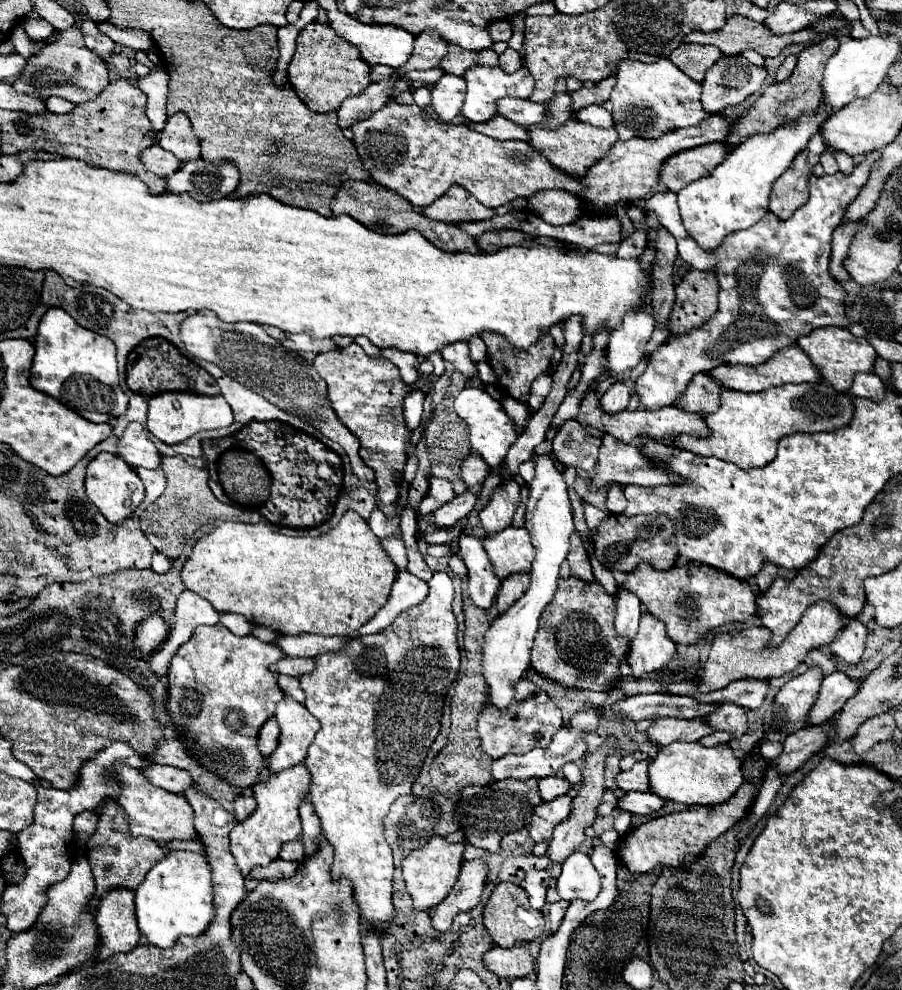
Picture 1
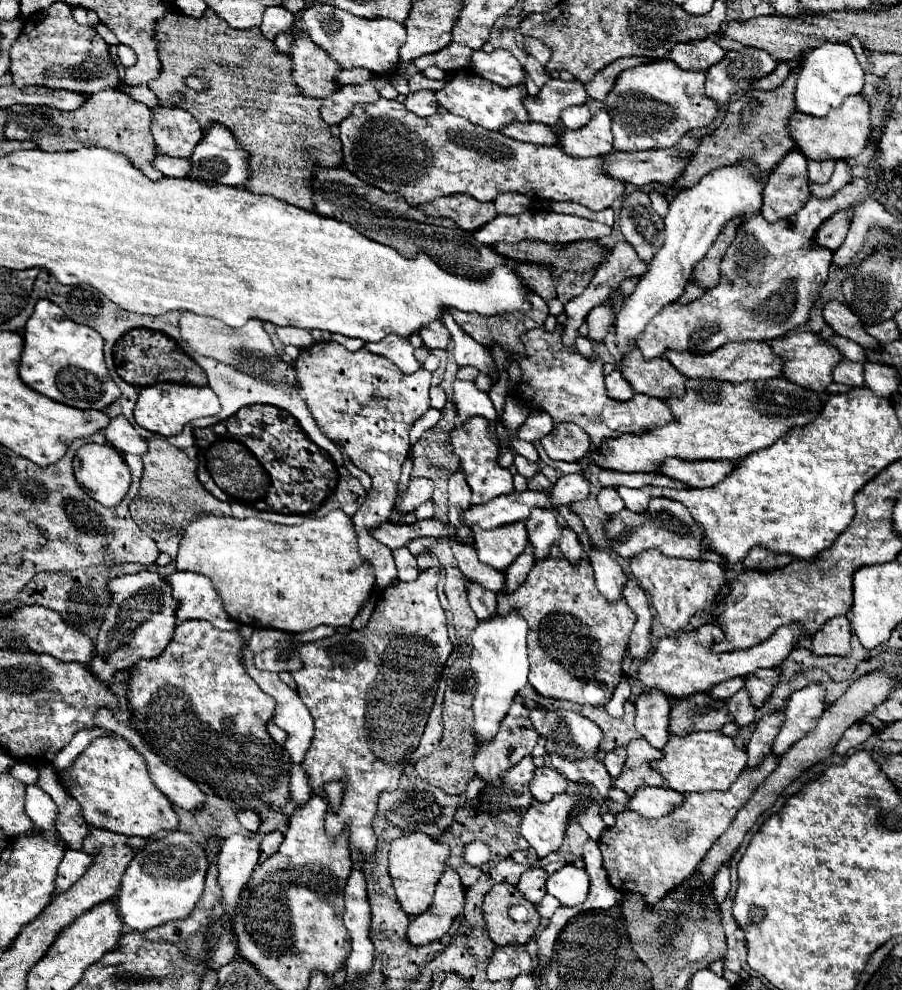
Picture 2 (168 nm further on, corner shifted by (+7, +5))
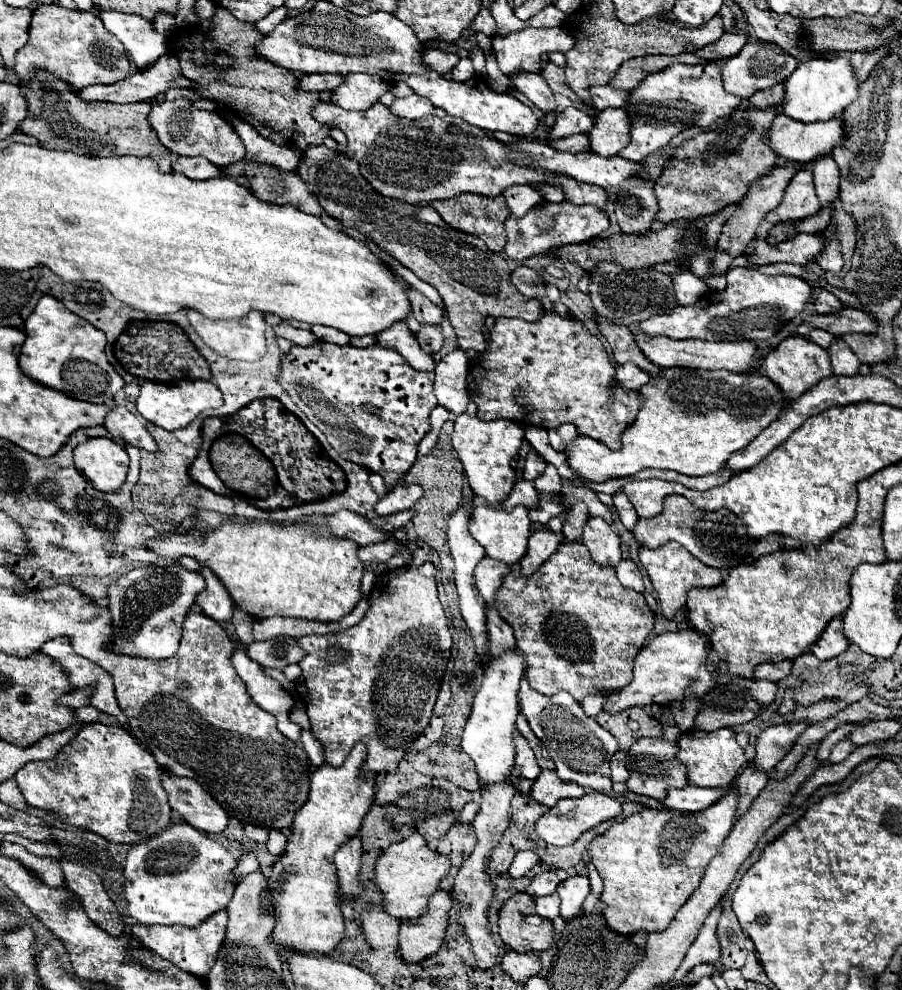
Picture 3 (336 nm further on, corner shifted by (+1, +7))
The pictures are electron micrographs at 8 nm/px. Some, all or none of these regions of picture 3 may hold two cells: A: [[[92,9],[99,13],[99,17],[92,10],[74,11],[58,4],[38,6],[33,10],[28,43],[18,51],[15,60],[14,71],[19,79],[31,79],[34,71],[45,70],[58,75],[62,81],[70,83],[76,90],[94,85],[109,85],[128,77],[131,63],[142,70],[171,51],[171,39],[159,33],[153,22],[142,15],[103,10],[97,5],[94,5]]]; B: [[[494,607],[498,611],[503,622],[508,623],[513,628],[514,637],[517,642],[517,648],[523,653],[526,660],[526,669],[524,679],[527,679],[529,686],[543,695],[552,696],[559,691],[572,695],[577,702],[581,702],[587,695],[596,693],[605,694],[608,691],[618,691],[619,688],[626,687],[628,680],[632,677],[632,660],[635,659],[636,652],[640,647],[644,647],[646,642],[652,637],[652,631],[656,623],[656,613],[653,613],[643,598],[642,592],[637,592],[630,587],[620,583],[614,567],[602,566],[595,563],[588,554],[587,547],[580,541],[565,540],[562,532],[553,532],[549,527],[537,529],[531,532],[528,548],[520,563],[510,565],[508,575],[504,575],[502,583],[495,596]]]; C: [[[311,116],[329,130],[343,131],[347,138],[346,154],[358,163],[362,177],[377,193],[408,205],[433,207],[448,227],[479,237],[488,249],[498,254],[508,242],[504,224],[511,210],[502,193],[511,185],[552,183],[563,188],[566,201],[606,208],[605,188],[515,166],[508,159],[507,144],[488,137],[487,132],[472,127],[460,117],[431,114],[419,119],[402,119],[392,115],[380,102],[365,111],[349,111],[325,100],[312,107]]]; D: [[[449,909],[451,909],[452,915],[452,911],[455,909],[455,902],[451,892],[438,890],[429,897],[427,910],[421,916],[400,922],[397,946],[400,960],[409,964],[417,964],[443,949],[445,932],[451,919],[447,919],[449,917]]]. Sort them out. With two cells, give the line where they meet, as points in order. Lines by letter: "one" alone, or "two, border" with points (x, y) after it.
A: two, border (99, 16), (102, 24), (123, 45), (125, 54), (131, 62)
B: two, border (564, 539), (533, 574), (524, 574), (521, 571), (520, 563)
C: two, border (501, 195), (491, 197), (474, 192), (462, 192), (450, 198), (432, 200), (427, 204)
D: one

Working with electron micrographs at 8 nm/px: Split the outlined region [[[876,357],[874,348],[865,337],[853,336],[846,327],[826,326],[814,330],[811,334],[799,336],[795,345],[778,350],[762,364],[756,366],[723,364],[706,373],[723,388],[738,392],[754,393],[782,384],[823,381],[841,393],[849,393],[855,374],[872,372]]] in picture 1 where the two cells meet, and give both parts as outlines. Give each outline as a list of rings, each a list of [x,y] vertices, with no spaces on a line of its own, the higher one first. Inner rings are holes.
[[[826,326],[816,329],[811,334],[799,336],[795,345],[804,351],[812,365],[818,369],[821,381],[827,382],[841,393],[849,393],[855,374],[872,372],[877,357],[874,348],[866,341],[865,337],[853,336],[846,327]]]
[[[797,345],[778,350],[768,361],[756,366],[723,364],[706,373],[725,389],[748,393],[761,392],[764,389],[788,383],[801,384],[821,381],[818,369],[812,365],[811,360]]]

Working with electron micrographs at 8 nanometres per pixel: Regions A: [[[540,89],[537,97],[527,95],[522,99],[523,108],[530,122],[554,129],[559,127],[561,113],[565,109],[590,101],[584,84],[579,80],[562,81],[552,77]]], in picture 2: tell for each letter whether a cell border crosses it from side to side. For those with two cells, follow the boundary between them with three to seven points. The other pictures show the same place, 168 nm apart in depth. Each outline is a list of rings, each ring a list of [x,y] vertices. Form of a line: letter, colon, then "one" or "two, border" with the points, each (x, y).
A: one

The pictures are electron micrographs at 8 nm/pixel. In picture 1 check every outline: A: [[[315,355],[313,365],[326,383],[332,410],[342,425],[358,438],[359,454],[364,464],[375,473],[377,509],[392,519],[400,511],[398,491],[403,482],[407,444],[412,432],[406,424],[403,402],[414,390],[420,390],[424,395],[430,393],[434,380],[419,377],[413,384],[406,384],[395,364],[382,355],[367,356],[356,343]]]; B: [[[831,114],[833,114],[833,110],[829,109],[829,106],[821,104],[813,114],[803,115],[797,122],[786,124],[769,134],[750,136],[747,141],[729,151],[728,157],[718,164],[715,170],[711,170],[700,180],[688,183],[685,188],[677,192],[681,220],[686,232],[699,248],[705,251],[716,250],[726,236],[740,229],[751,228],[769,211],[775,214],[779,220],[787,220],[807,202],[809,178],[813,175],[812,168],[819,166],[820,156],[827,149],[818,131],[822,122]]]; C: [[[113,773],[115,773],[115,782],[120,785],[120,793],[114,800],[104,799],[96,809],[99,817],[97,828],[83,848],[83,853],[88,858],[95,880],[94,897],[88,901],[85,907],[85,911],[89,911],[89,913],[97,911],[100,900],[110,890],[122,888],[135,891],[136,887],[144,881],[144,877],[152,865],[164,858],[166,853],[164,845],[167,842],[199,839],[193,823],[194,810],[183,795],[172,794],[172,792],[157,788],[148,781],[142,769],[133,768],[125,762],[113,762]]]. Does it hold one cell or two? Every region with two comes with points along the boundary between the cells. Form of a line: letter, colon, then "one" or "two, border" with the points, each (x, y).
A: one
B: two, border (817, 131), (775, 180), (768, 199), (769, 210)
C: two, border (114, 799), (122, 810), (127, 822), (127, 830), (132, 835), (149, 837), (163, 846)

